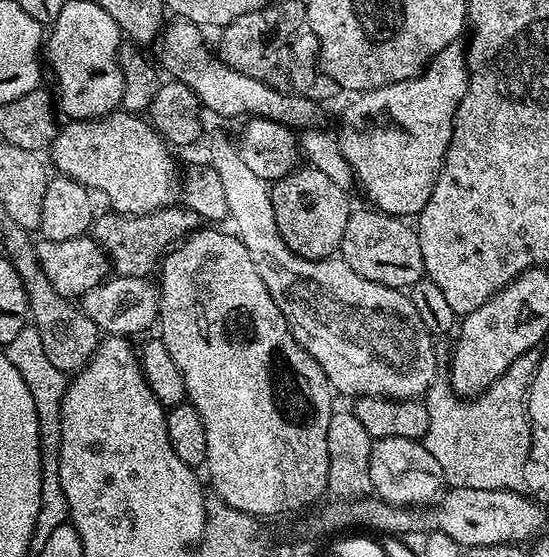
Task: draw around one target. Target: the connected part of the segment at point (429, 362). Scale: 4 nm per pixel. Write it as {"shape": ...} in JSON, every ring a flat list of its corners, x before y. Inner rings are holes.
{"shape":[[225,138,215,139,213,147,209,150,207,162,208,165,215,168,215,172,219,172,219,177,223,180,223,193,227,195,227,208,229,209,228,221,233,222,233,226,231,226,232,233,237,235,237,239,241,241,243,248,247,248,247,256,251,256,251,260,255,260,255,268,259,268,259,276,263,276,263,284,267,284,267,292,271,292,271,300,275,300,275,304,279,304,279,312,283,312,295,340,317,361,319,368,323,368,323,372,334,391,338,395,353,394,352,396,357,398,392,398,400,400,403,398,420,399,424,396,428,392,429,386,439,378,439,373,437,373,437,350,433,347,435,335,427,328,427,324,423,324,419,312,415,312,415,304,409,299,408,293,405,290,396,290,390,286,375,284,371,280,363,280,339,256,307,260,303,256,291,252,291,248,287,248,287,244,283,244,283,236,279,236,279,228,275,224,275,208,269,195,270,187,259,176,255,176,255,172,251,172,251,168,247,168,243,156,237,150,236,141,230,140,228,142]]}

